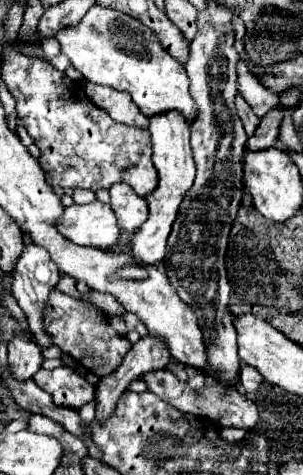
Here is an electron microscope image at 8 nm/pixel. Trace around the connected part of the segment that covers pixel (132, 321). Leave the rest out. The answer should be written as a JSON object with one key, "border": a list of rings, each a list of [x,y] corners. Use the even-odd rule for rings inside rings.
{"border":[[[127,312],[127,314],[125,314],[125,322],[127,322],[127,328],[129,328],[129,330],[137,330],[141,336],[147,334],[147,328],[145,328],[145,324],[139,320],[139,316]]]}

